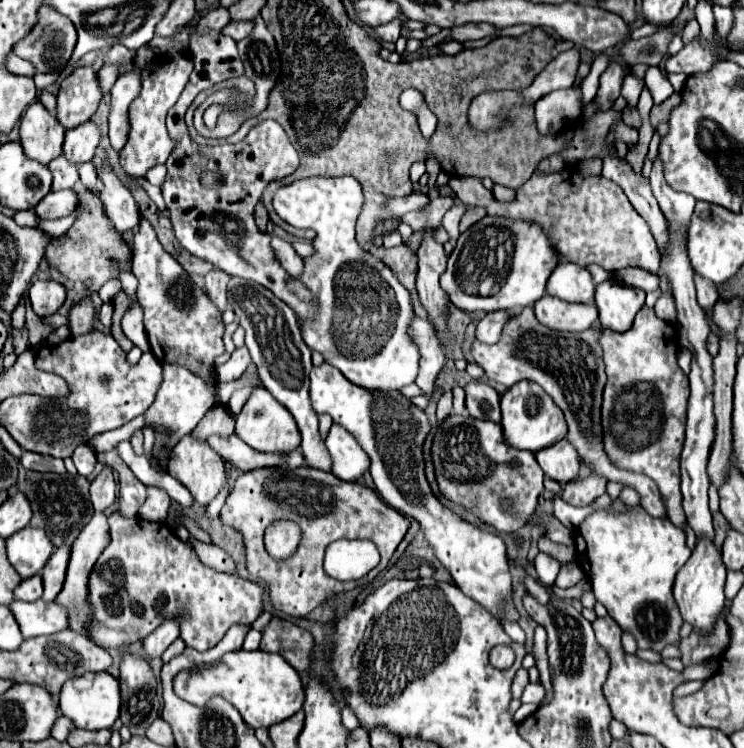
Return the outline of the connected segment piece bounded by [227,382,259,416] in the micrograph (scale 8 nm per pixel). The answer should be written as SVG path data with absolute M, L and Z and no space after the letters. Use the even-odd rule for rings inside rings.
M255 382L253 386L247 386L247 388L243 388L243 390L237 390L237 392L233 392L233 396L231 396L231 400L229 400L229 410L231 410L231 414L239 414L241 412L241 408L243 408L243 404L245 404L245 400L249 398L249 394L251 394L251 390L255 388L255 386L259 386L259 382Z

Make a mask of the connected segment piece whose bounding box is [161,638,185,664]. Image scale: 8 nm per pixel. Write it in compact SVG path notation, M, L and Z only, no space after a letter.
M177 638L167 650L165 650L165 654L161 656L161 660L163 660L163 664L167 664L171 658L175 658L175 656L179 656L181 652L185 650L185 642L181 640L181 638Z

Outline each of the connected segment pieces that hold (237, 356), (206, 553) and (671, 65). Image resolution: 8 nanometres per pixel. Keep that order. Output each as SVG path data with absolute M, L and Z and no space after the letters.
M243 346L243 348L237 348L237 350L231 354L231 358L229 358L223 366L217 368L219 380L221 380L221 382L233 382L233 380L241 378L241 374L243 374L245 368L249 366L249 362L251 362L251 356L249 356L247 348L245 348L245 346Z
M191 536L189 542L195 548L197 556L203 560L203 564L207 564L207 566L211 566L215 570L221 570L221 572L231 572L231 574L235 572L233 560L219 546L207 546L205 542L197 540L195 536Z
M695 40L685 44L675 56L667 60L667 72L683 72L687 76L697 72L707 72L719 58L711 52L701 48Z

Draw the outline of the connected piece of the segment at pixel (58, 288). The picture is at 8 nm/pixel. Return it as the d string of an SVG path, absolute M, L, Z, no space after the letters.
M37 280L29 288L31 308L39 318L47 318L55 314L65 302L65 286L53 280Z

